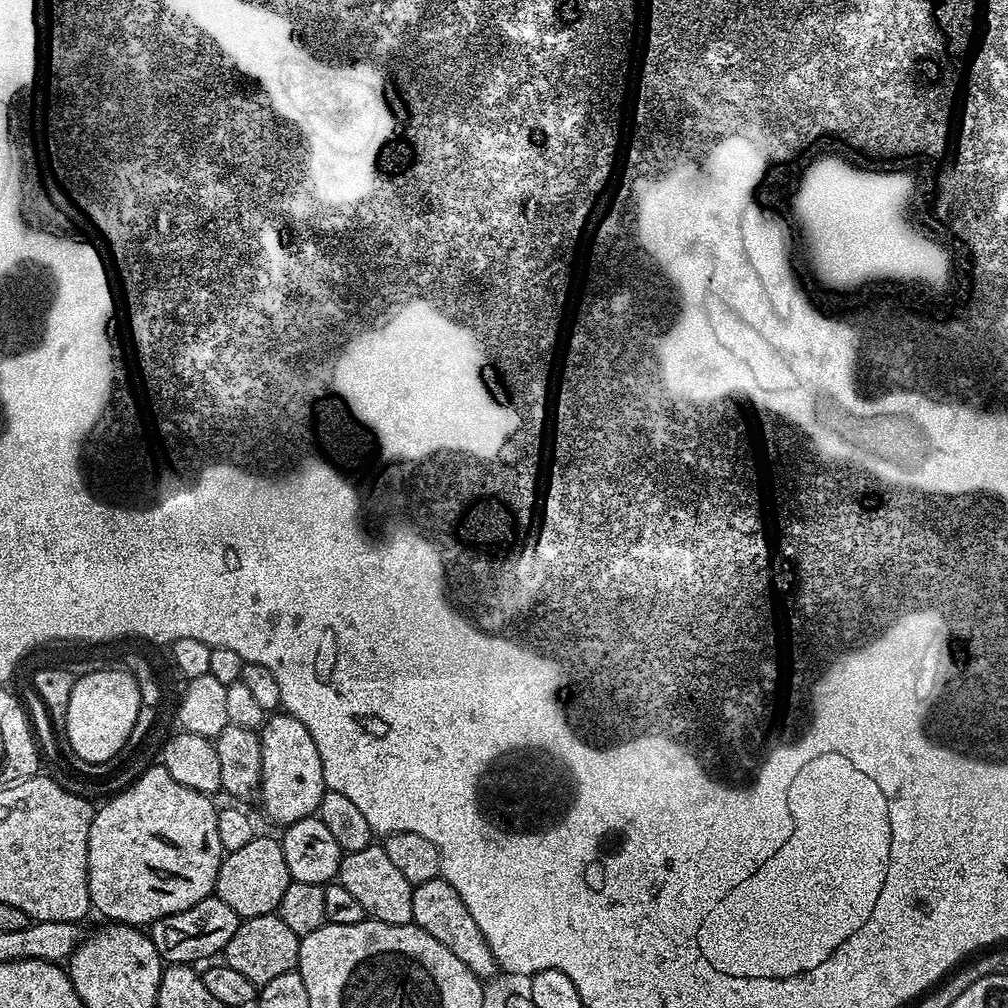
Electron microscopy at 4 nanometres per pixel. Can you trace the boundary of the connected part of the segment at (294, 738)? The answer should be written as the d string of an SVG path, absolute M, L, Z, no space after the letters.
M272 714L259 729L262 746L262 774L258 801L264 812L279 826L287 826L313 815L319 809L325 794L322 778L322 758L318 758L318 746L310 738L310 730L287 714Z

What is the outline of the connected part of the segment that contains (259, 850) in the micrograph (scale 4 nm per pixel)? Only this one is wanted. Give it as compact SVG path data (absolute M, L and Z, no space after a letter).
M257 834L247 846L227 853L220 861L214 894L242 918L271 916L279 909L282 894L286 894L286 886L290 886L292 882L280 840L277 837Z

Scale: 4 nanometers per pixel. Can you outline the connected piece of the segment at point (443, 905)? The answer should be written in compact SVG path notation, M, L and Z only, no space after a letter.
M439 876L431 879L430 882L413 887L412 923L426 930L430 938L438 938L438 942L442 942L442 946L446 946L450 954L466 962L466 966L470 966L470 970L475 976L479 976L481 981L488 982L488 979L498 972L496 959L492 956L482 930L478 930L478 922L470 918L470 910L466 910L466 902L458 898L458 890L454 890L454 886L450 886L443 877Z

